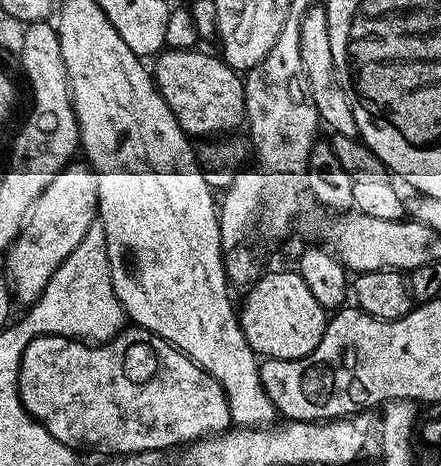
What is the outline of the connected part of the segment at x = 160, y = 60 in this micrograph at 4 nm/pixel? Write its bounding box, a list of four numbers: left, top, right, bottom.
[153,48,245,137]

